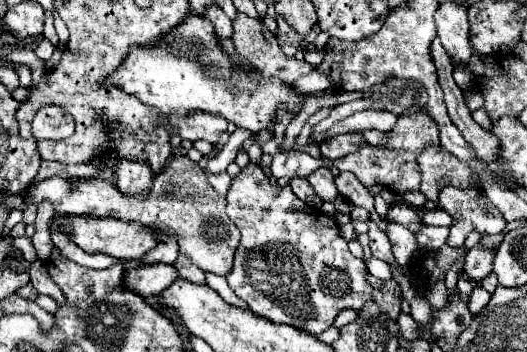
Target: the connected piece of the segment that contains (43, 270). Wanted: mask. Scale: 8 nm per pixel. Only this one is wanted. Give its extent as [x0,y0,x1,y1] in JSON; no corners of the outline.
[31,259,65,305]

